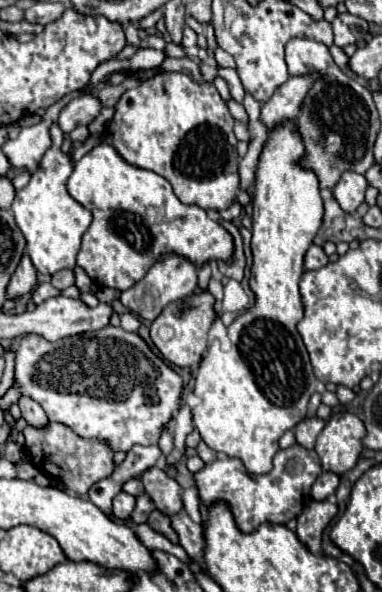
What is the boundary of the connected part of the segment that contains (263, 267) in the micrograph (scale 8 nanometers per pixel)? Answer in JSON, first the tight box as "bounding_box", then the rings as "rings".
{"bounding_box":[194,121,324,475],"rings":[[[286,121],[286,123],[278,123],[274,125],[270,131],[268,131],[268,139],[262,147],[262,153],[260,153],[260,159],[258,159],[258,167],[256,167],[256,183],[254,183],[254,199],[252,199],[252,219],[254,219],[254,225],[252,225],[252,255],[254,255],[254,263],[252,263],[252,277],[250,277],[250,287],[252,291],[256,293],[256,305],[250,307],[248,311],[240,313],[236,317],[236,321],[228,327],[228,343],[220,343],[220,341],[214,341],[212,345],[208,345],[204,357],[202,357],[202,363],[200,363],[200,369],[196,373],[196,383],[194,383],[194,395],[200,399],[200,403],[194,407],[194,425],[196,429],[200,431],[202,435],[202,441],[214,449],[214,451],[224,451],[228,457],[236,457],[240,459],[248,473],[254,473],[254,475],[264,475],[264,473],[270,473],[272,469],[272,457],[276,455],[276,451],[280,449],[278,447],[278,441],[280,437],[284,435],[284,431],[296,427],[304,415],[306,415],[306,405],[312,397],[312,393],[316,391],[316,375],[314,375],[314,369],[310,367],[310,359],[306,355],[306,347],[302,343],[302,337],[298,335],[298,329],[296,325],[302,321],[302,295],[300,295],[300,279],[302,279],[302,273],[304,273],[304,255],[308,251],[308,247],[312,245],[320,225],[322,225],[322,215],[324,215],[324,207],[322,207],[322,199],[320,199],[320,189],[318,189],[318,177],[312,169],[304,167],[302,165],[302,159],[306,155],[306,147],[302,143],[302,135],[298,133],[298,125],[296,121]]]}

